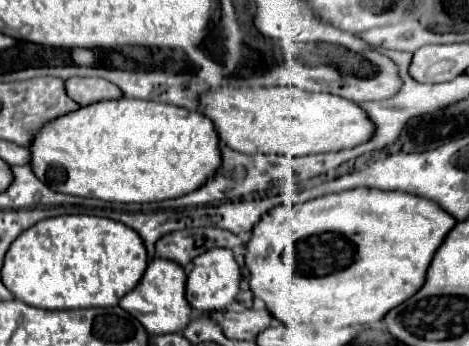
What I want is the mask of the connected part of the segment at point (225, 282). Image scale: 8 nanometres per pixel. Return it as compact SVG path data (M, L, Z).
M215 248L209 252L199 254L193 262L191 262L191 270L187 272L187 302L195 312L211 312L211 310L225 310L229 308L233 302L237 302L237 294L239 294L239 280L241 280L241 268L237 266L231 250L223 250L223 248Z

